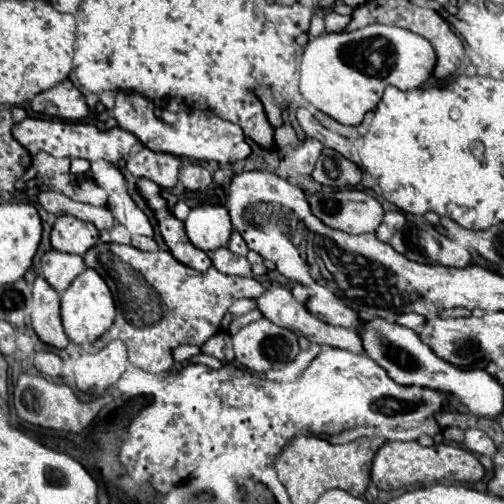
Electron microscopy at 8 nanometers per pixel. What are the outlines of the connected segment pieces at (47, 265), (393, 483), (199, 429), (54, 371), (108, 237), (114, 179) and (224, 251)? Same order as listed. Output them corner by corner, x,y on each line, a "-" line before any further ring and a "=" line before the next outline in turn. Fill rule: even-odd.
48,250
40,258
44,280
60,294
72,284
72,280
84,272
84,260
78,254
66,254
58,250
=
384,442
378,450
370,480
380,490
394,490
418,482
434,482
434,480
454,480
454,482
480,482
484,478
486,470
480,464
478,456
468,452
462,446
452,444
436,444
436,446
420,446
418,442
=
330,346
322,348
318,358
312,360
298,380
286,384
260,378
260,374
254,372
242,372
230,364
212,370
204,364
188,362
178,374
184,380
182,394
168,402
148,404
130,422
128,438
118,450
126,474
136,484
150,482
160,494
170,492
172,486
192,474
196,468
194,454
206,454
210,450
212,454
222,454
244,446
254,450
260,464
272,464
300,430
310,434
336,434
354,426
378,426
384,414
372,408
378,400
392,396
396,402
408,402
408,418
412,420
434,416
446,402
446,396
438,390
396,384
388,378
384,368
364,354
=
38,352
34,356
34,366
44,376
60,376
62,374
62,358
54,352
=
116,224
114,228
100,232
100,240
102,240
102,242
120,242
120,244
130,244
130,232
128,232
122,224
=
103,159
90,161
90,170
86,173
87,177
94,178
96,184
100,182
104,188
108,188
110,190
110,194
112,192
118,192
118,190
122,190
122,192
126,192
126,178
124,178
124,174
114,166
114,164
110,164
=
216,248
210,252
214,268
218,268
222,274
234,274
234,276
250,276
252,266
244,256
232,254
228,248

